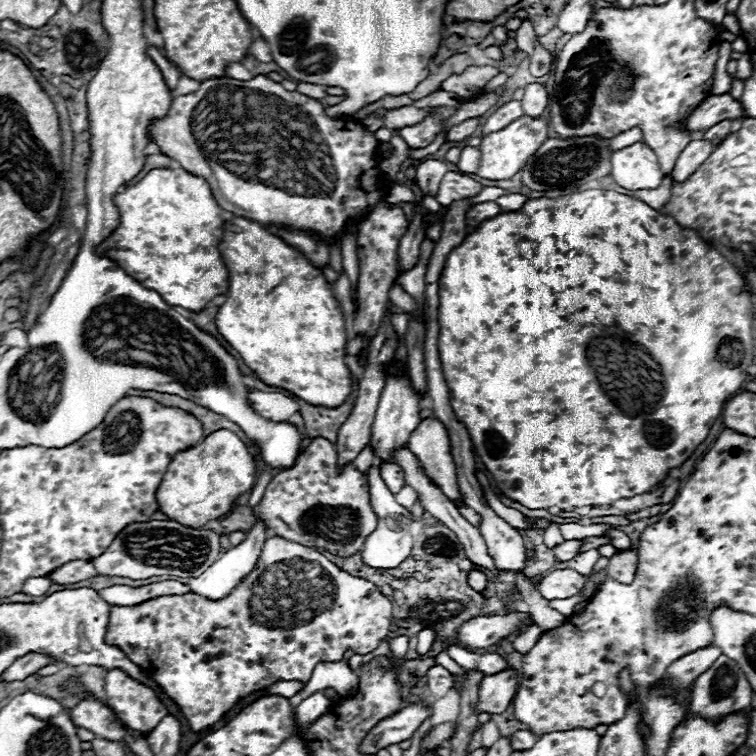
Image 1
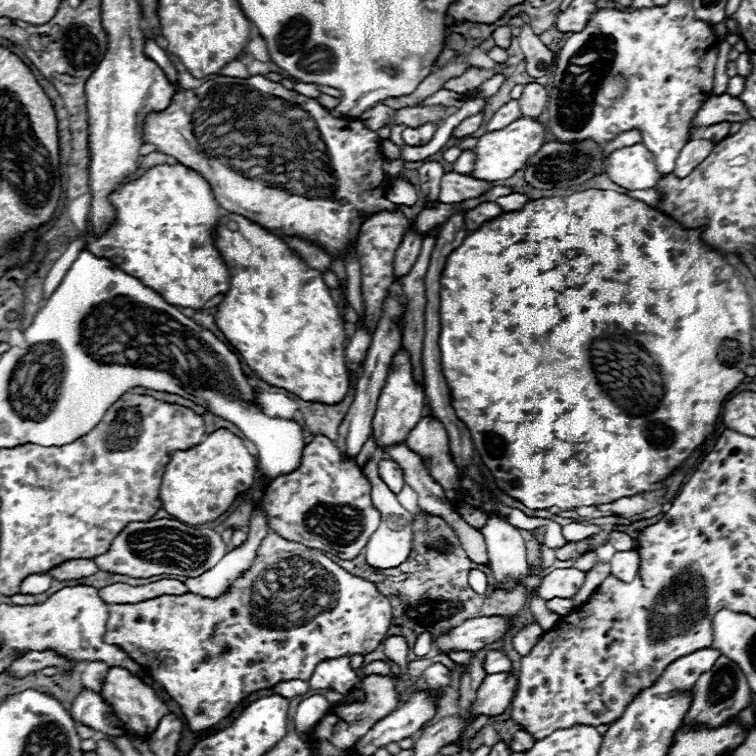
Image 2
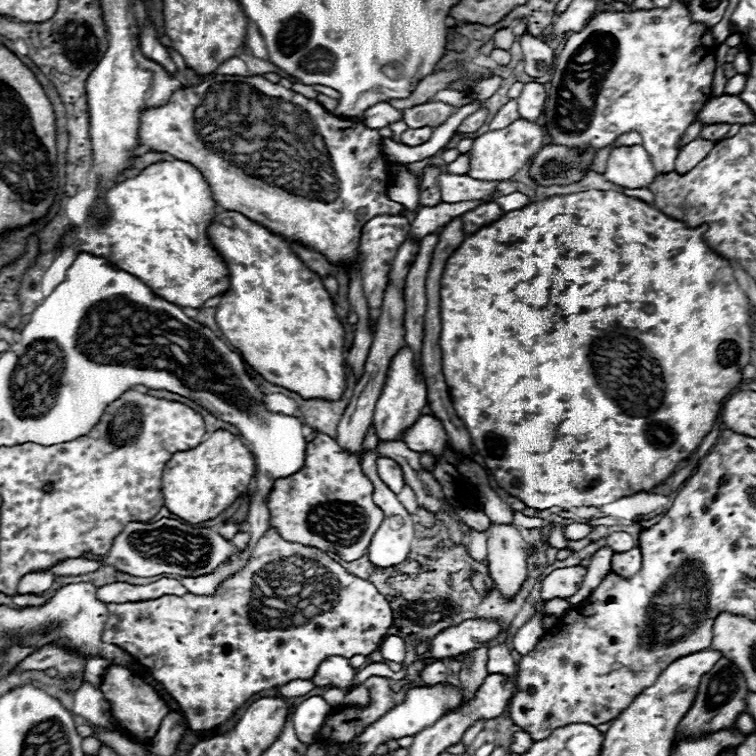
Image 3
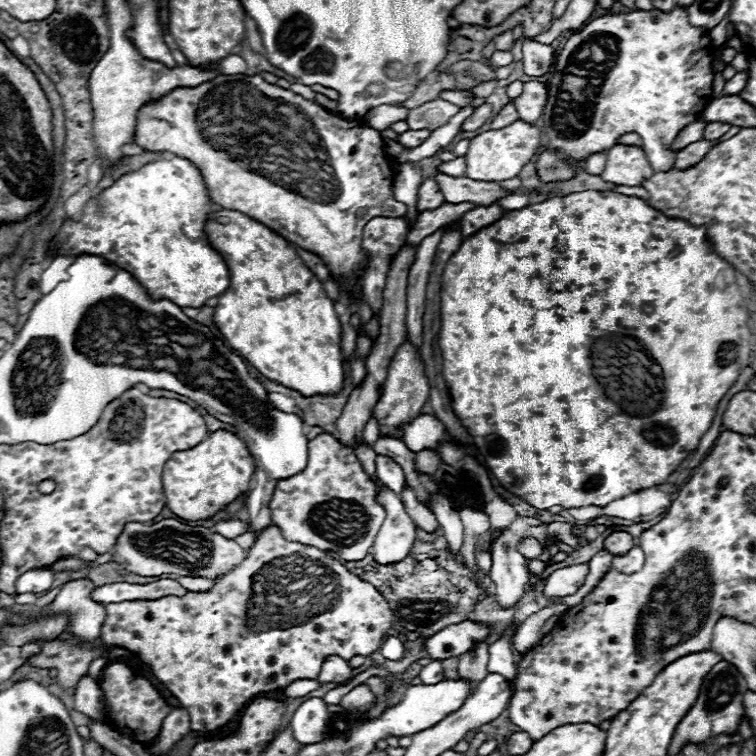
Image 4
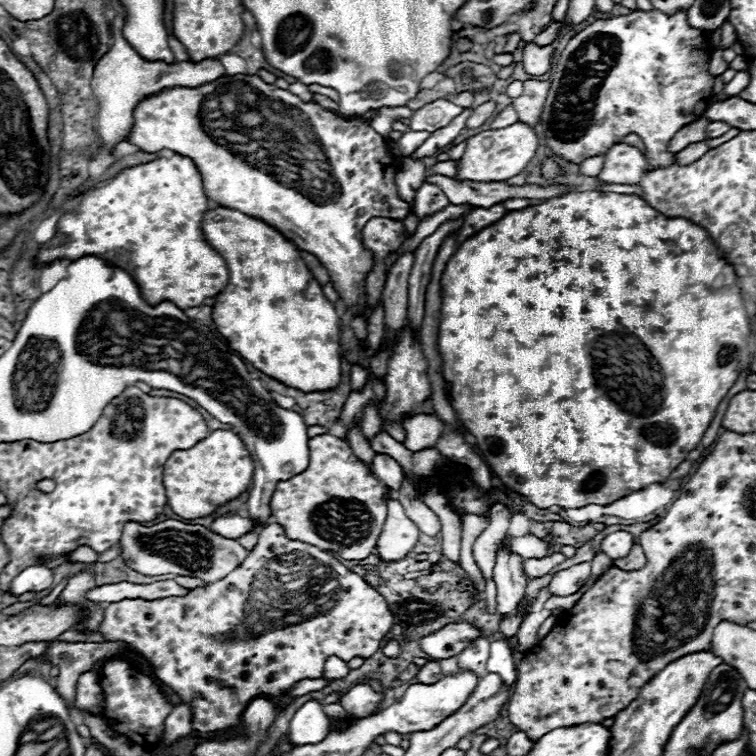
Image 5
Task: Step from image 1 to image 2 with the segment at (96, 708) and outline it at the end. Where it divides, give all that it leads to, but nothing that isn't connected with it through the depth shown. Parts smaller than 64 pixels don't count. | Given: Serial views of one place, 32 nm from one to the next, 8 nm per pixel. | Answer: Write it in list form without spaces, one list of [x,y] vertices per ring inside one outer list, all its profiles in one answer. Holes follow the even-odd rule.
[[[82,688],[80,694],[76,696],[70,714],[74,720],[80,720],[82,724],[90,726],[96,732],[108,734],[108,736],[122,736],[124,730],[116,728],[112,722],[120,722],[114,714],[112,708],[104,702],[104,698],[90,690],[90,688]]]

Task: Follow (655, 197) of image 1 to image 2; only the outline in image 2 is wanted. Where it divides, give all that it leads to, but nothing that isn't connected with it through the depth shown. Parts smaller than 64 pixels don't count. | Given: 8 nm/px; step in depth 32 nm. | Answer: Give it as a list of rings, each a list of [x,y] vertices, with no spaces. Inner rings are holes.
[[[630,190],[630,192],[626,192],[626,194],[630,194],[632,198],[638,198],[638,200],[642,200],[642,202],[646,202],[648,206],[656,206],[658,204],[658,192],[656,190]]]

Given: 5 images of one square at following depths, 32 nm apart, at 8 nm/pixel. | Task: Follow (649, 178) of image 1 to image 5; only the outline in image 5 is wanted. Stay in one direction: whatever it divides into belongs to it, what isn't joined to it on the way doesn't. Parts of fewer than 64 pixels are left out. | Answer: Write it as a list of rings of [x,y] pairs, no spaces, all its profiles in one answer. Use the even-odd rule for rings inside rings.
[[[620,142],[606,152],[598,178],[608,184],[638,184],[644,170],[648,170],[646,156],[638,148]]]

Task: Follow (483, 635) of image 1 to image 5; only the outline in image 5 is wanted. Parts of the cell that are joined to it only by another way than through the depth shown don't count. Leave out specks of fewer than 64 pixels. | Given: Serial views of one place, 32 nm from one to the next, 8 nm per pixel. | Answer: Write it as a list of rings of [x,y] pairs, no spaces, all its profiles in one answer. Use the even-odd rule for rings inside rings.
[[[466,622],[448,624],[424,638],[420,638],[420,650],[426,652],[434,660],[450,658],[460,654],[476,636],[480,636],[480,630],[472,628]]]

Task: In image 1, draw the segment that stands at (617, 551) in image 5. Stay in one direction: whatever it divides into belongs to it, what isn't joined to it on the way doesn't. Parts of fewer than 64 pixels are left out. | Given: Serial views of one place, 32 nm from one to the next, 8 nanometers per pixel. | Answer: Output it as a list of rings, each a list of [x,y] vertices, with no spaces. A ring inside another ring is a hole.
[[[612,530],[612,534],[610,534],[610,544],[616,546],[618,550],[626,550],[626,548],[632,546],[630,538],[628,538],[624,532],[620,532],[620,530]]]

